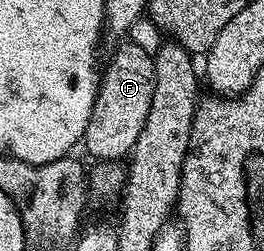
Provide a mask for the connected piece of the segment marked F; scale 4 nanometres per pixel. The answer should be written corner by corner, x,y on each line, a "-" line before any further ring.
122,41
114,51
110,64
105,64
100,75
98,96
92,109
92,117
88,117
88,125
82,134
82,143
94,161
122,161
129,156
136,145
136,137
140,137
140,129
144,129
144,120
148,118
148,109
152,105
154,92
154,56
144,53
140,45

